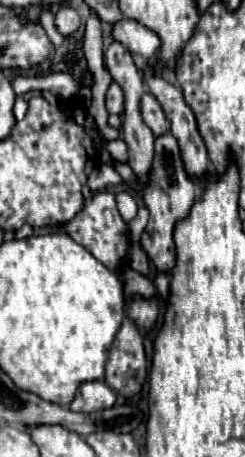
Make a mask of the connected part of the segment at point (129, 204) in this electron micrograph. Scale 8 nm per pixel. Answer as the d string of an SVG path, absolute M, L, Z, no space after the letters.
M116 196L116 204L124 222L130 222L136 216L136 200L132 196Z

